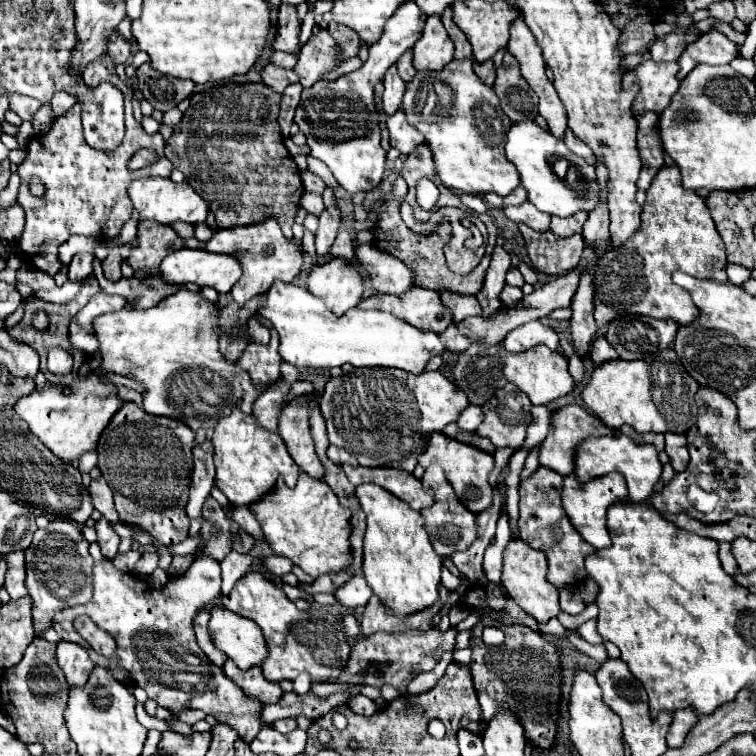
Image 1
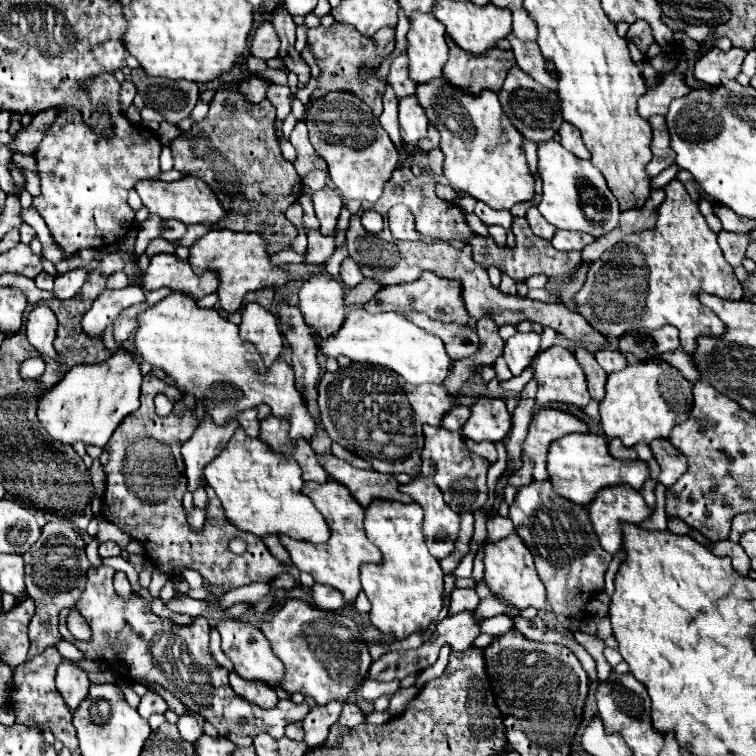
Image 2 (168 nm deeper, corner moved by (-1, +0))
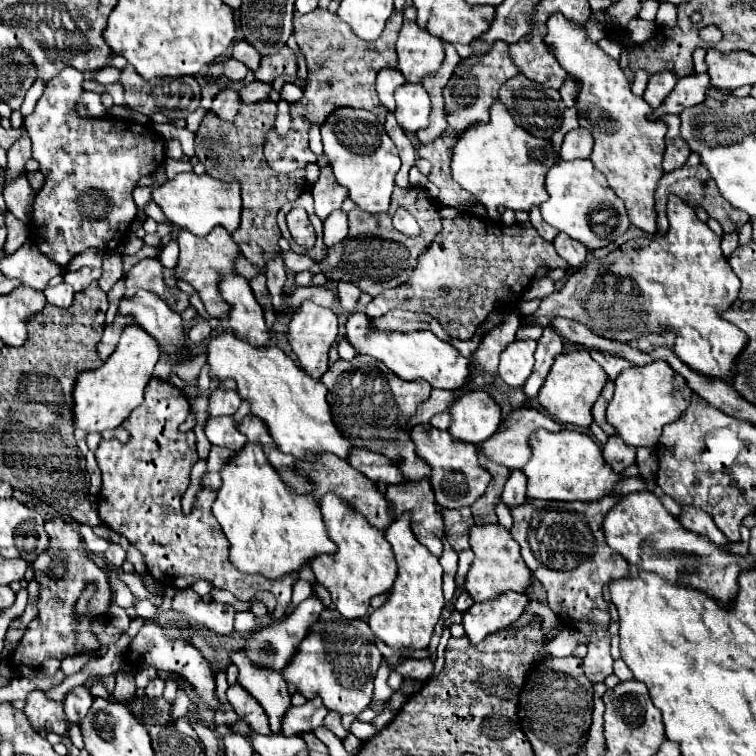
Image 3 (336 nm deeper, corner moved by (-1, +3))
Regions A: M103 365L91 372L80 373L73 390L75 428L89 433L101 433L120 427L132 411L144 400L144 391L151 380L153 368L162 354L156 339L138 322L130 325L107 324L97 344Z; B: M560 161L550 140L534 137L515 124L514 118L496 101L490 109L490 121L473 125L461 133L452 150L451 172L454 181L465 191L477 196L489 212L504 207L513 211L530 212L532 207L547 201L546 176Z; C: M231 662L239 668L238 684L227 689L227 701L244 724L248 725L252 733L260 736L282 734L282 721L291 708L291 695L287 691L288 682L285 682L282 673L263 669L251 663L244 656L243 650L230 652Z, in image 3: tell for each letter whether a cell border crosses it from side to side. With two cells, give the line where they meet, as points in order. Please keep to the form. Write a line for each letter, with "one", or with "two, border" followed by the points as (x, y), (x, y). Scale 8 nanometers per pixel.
A: two, border (124, 326), (114, 351), (104, 362)
B: one
C: two, border (237, 684), (240, 684), (263, 710), (267, 717), (268, 727), (272, 733)

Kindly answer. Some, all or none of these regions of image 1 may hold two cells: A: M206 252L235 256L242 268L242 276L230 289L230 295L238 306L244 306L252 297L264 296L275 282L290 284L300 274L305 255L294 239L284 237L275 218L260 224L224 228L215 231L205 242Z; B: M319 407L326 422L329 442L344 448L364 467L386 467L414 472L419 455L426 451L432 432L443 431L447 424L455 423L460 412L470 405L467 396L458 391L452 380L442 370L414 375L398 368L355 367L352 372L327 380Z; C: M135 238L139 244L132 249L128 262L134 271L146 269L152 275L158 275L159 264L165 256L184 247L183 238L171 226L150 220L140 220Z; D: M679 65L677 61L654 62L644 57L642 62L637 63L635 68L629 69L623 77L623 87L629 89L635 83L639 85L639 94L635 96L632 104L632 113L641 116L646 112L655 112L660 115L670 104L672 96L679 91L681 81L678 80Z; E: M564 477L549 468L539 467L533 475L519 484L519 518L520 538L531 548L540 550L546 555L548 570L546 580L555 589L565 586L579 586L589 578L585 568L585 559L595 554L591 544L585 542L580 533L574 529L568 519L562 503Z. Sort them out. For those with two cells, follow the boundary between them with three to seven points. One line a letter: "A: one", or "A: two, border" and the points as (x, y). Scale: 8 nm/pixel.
A: one
B: one
C: one
D: one
E: one

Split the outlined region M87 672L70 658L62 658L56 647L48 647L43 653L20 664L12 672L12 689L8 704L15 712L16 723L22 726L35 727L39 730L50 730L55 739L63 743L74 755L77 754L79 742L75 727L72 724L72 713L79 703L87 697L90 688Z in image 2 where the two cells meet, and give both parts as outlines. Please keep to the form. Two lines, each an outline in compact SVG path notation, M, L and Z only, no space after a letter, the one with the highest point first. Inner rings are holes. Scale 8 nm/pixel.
M48 647L43 653L17 666L12 672L12 689L7 702L15 712L16 723L41 731L50 730L55 739L62 742L64 747L75 755L78 752L79 742L72 724L72 713L56 688L56 670L61 661L62 656L57 648Z
M62 658L56 670L56 688L71 713L75 713L79 703L87 697L90 685L87 672L77 664L77 661Z

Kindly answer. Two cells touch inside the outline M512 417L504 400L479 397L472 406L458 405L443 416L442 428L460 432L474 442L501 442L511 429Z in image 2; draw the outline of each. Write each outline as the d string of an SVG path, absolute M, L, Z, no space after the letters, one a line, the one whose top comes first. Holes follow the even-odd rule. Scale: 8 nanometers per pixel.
M483 396L470 407L471 416L460 431L464 439L495 443L509 434L512 417L504 400Z
M458 405L443 416L442 428L452 432L460 432L471 416L471 407Z

